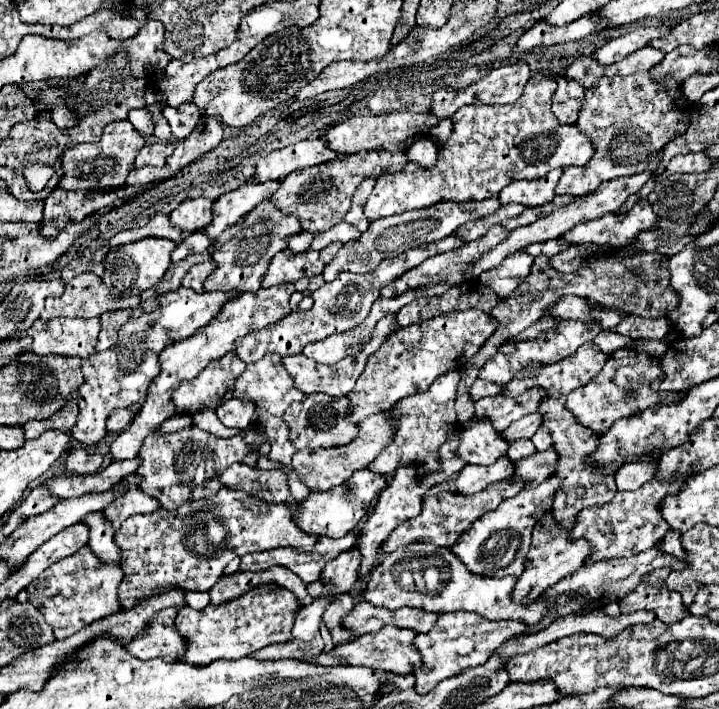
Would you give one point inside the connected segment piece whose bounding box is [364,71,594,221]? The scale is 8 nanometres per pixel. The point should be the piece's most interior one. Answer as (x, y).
(491, 145)

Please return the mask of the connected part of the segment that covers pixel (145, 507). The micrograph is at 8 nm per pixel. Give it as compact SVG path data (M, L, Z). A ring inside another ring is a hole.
M128 489L128 493L124 493L124 497L118 497L116 501L112 501L112 505L108 505L108 509L104 509L104 515L118 529L128 517L132 517L136 513L152 513L158 507L160 507L160 503L154 497L142 493L140 489Z

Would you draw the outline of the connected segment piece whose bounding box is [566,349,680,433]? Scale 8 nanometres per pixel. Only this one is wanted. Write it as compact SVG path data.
M618 349L610 355L610 359L606 361L604 369L584 387L574 389L568 397L566 397L566 409L576 417L578 423L582 423L584 427L596 431L596 433L604 433L614 421L622 419L622 417L632 417L656 403L670 403L676 397L680 397L678 393L662 393L662 391L654 391L652 389L652 381L658 377L658 361L656 357L648 355L648 353L640 353L640 351L630 351L630 349Z

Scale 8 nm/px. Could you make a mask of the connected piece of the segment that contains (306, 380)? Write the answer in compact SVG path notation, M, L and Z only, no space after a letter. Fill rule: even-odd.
M394 315L384 317L384 319L376 325L374 335L372 335L372 341L370 341L360 353L356 353L356 355L352 355L352 357L346 357L346 359L338 361L336 365L318 365L318 363L314 363L312 359L308 359L306 355L300 353L300 355L292 355L292 357L286 357L286 359L284 359L286 369L288 369L288 373L294 377L296 387L298 387L300 391L304 391L306 395L326 393L326 395L330 395L330 397L344 397L344 395L348 395L348 393L354 389L354 383L356 383L356 379L360 377L360 373L364 371L364 365L366 365L368 357L384 343L384 339L386 339L386 335L392 331L392 327L394 327Z

